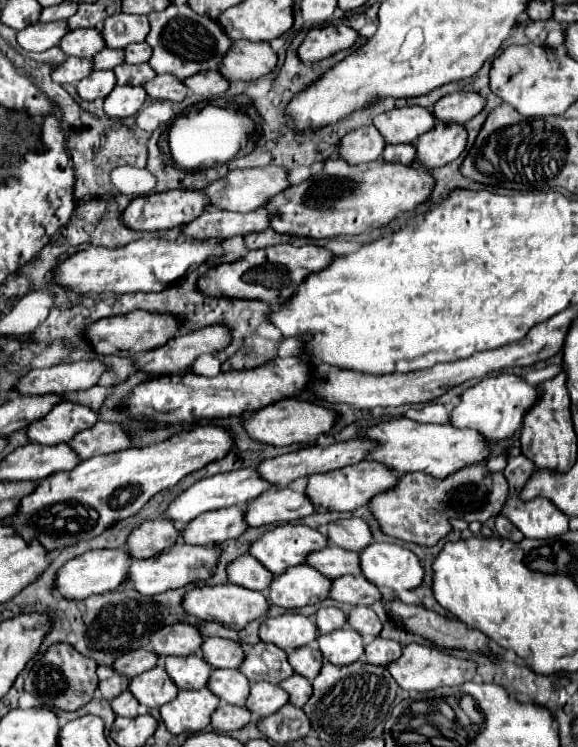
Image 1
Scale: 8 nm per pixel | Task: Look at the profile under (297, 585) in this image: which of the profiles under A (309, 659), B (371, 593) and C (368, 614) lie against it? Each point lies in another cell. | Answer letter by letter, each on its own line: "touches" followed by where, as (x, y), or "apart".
A: apart
B: touches (330, 588)
C: apart

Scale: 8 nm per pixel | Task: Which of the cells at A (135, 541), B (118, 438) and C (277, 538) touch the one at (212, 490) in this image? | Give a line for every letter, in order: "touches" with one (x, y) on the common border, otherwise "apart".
A: touches (173, 521)
B: apart
C: apart

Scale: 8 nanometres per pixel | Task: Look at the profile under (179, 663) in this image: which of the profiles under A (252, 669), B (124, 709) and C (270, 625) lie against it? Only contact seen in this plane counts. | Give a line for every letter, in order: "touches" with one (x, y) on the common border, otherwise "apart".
A: apart
B: apart
C: apart

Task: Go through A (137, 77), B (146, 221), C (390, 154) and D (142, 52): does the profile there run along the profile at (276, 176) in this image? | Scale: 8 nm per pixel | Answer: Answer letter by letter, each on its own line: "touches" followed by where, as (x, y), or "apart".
A: apart
B: touches (207, 197)
C: apart
D: apart

